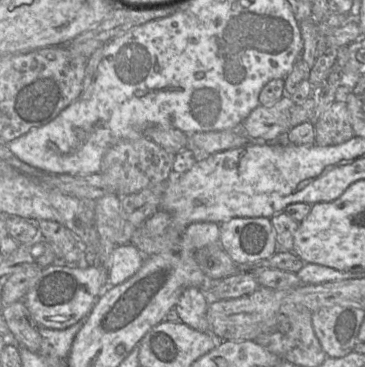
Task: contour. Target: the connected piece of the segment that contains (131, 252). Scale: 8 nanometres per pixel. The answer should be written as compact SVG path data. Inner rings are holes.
M134 245L117 246L110 255L108 285L119 285L132 277L143 260L144 255Z

